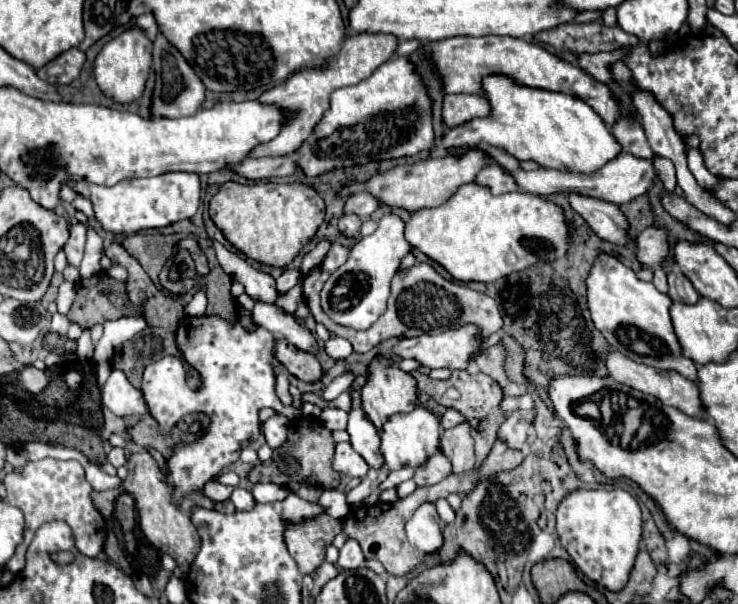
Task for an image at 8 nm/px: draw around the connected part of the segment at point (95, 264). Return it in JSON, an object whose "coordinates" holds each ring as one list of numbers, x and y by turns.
{"coordinates":[[93,229,87,230,87,239,83,255,83,261,79,265,79,273,83,279,93,277,95,271,101,271,101,257,103,257,104,247,103,240,99,234]]}

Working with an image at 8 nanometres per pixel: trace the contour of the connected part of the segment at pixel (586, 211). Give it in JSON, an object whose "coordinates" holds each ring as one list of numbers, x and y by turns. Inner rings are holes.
{"coordinates":[[569,193,567,201,601,239,617,243,617,245,629,243,629,239,627,239,629,225,617,205,601,201,601,199,585,197,579,193]]}

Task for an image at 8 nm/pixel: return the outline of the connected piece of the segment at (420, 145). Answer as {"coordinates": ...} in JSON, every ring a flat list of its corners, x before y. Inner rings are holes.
{"coordinates":[[395,57,393,61,379,65,365,81,357,85,341,87,333,91,329,101,331,105,323,113,323,119,315,125,313,133,301,143,297,151,295,165,297,165,297,171,303,173,305,177,317,177,333,169,365,165,369,161,411,157,421,151,431,151,435,145,435,135,431,125,431,101,427,97,425,85,421,83,413,65,405,57]]}

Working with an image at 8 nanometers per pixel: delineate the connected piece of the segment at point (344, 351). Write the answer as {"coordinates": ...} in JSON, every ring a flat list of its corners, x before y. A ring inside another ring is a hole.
{"coordinates":[[331,337,331,339,325,343,325,351,327,351,333,359,347,359,347,357,353,353,353,347,351,347,349,341,343,339,343,337]]}

